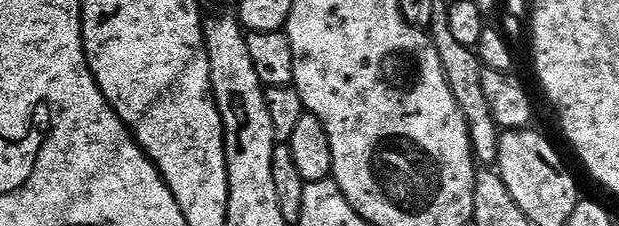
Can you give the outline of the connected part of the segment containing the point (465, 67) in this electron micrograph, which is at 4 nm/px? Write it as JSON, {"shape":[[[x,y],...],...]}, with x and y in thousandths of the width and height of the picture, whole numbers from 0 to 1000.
{"shape":[[[721,124],[701,137],[700,181],[706,230],[712,248],[712,301],[719,301],[719,336],[725,354],[725,389],[732,389],[732,425],[745,478],[754,535],[758,602],[761,606],[761,664],[767,677],[769,721],[793,743],[806,712],[806,602],[809,566],[796,531],[796,496],[790,478],[790,442],[784,434],[784,389],[777,381],[777,336],[782,288],[774,265],[774,243],[759,204],[738,195],[732,142]]]}

